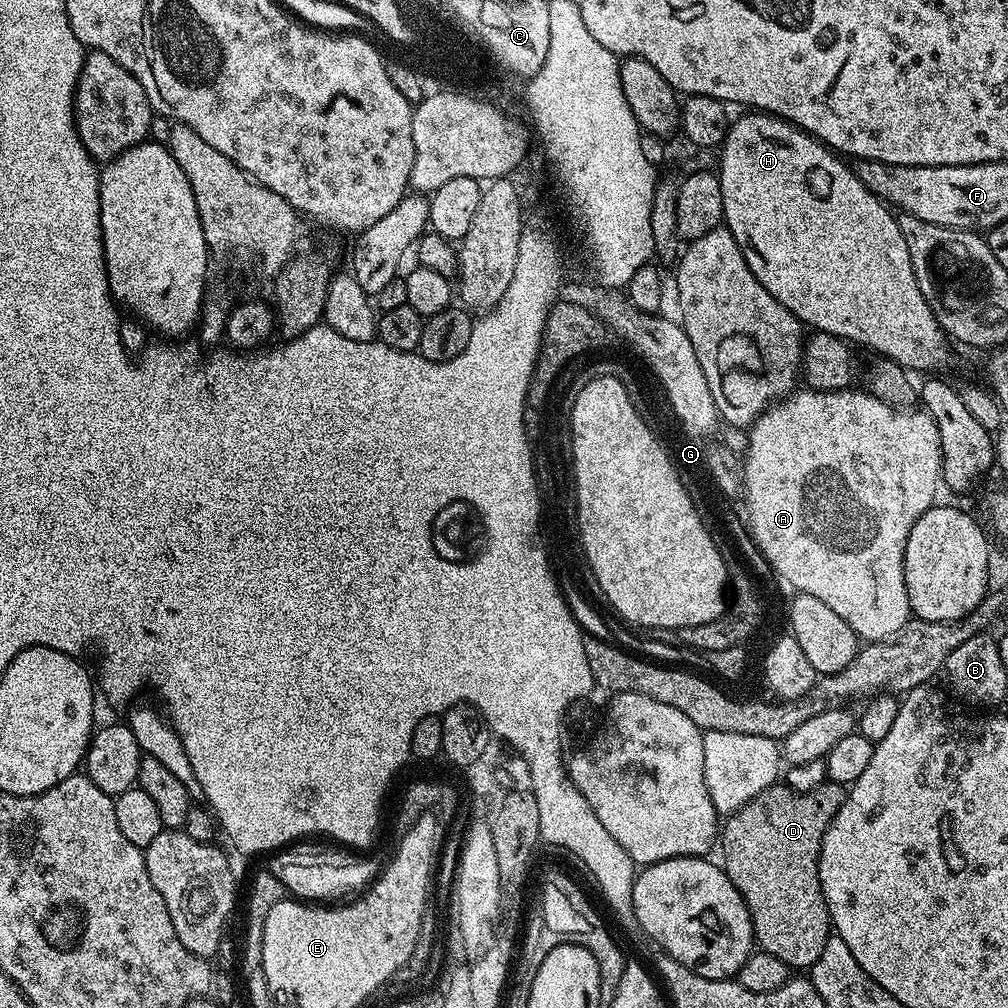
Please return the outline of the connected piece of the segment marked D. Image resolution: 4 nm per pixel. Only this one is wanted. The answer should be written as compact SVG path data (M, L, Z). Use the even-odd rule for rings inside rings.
M777 782L762 790L752 800L746 802L736 812L723 821L722 831L718 836L718 848L724 851L722 867L730 882L742 894L752 919L752 935L759 951L774 954L782 958L789 969L811 969L822 954L828 937L833 931L832 921L828 919L828 907L822 894L818 866L822 838L838 810L842 806L846 792L841 785L825 782L809 792L795 792L787 784Z

